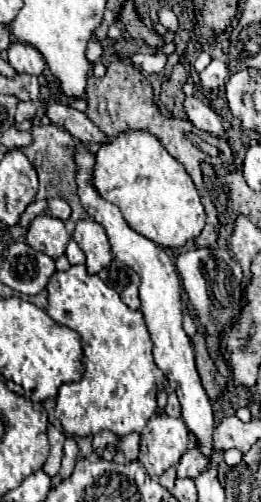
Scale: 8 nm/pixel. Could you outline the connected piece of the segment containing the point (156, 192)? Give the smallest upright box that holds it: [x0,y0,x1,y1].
[92,130,206,248]

